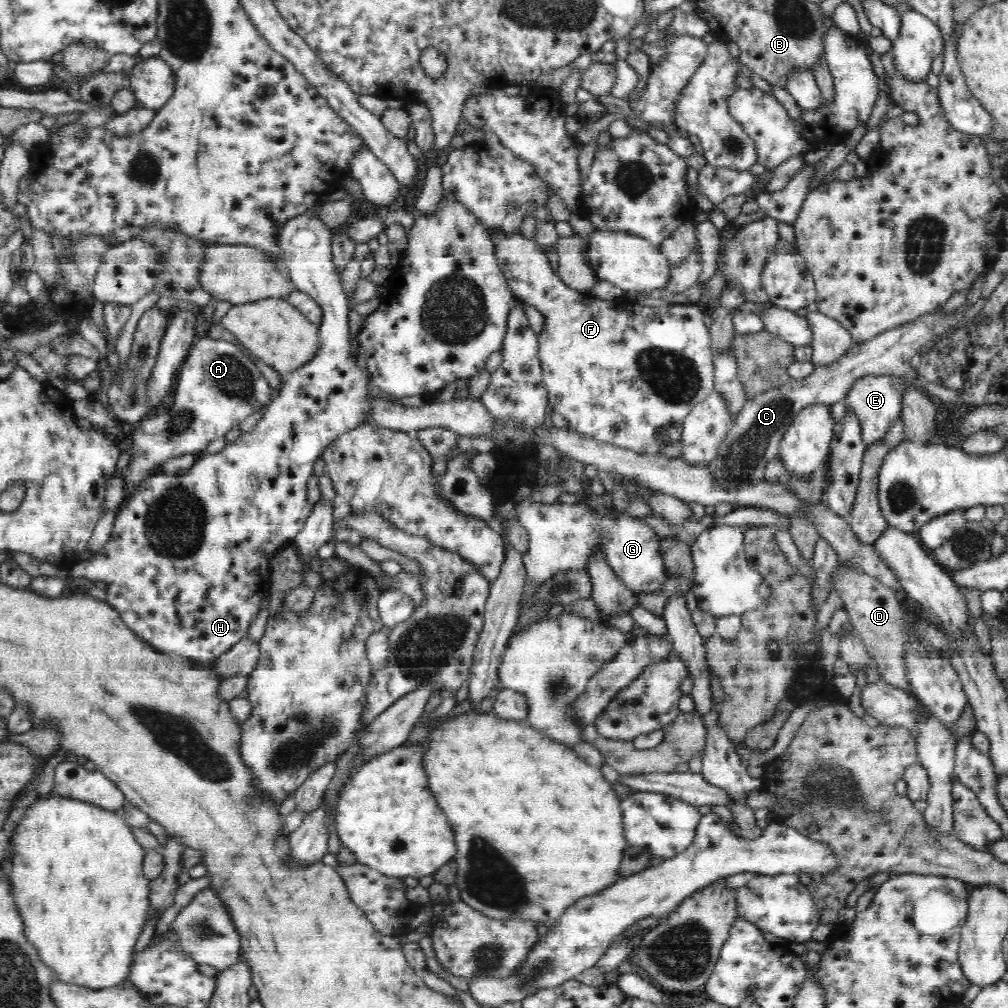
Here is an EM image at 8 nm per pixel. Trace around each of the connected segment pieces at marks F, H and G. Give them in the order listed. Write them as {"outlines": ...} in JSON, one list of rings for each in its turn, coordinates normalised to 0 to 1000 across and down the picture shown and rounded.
{"outlines":[[[[516,230],[512,232],[492,232],[490,239],[490,253],[492,253],[493,262],[496,263],[504,290],[508,291],[509,296],[520,299],[522,303],[531,304],[540,315],[542,315],[541,327],[533,333],[534,337],[534,353],[538,362],[538,373],[545,391],[545,403],[548,407],[558,412],[564,421],[564,425],[572,430],[595,438],[601,441],[609,441],[616,445],[627,446],[629,449],[645,450],[651,452],[654,449],[655,442],[662,440],[658,438],[657,427],[666,425],[667,422],[675,422],[679,419],[684,409],[697,397],[700,397],[704,390],[709,389],[709,370],[707,367],[707,349],[704,346],[706,336],[704,336],[703,326],[698,320],[698,310],[687,301],[667,301],[663,304],[655,304],[655,306],[645,306],[645,304],[635,304],[629,296],[617,294],[608,298],[596,298],[587,295],[586,292],[575,291],[569,285],[558,279],[556,273],[548,267],[546,258],[531,239],[520,236]]],[[[310,209],[303,210],[296,215],[289,216],[283,220],[274,232],[274,243],[278,243],[277,258],[281,260],[287,270],[289,281],[293,288],[307,292],[310,297],[315,300],[319,308],[319,319],[316,324],[317,344],[314,345],[313,353],[302,360],[302,363],[294,365],[287,372],[283,372],[281,382],[275,394],[265,401],[265,408],[262,408],[259,416],[255,419],[250,428],[239,430],[234,438],[224,438],[222,444],[213,450],[204,449],[194,454],[193,459],[180,471],[168,471],[165,469],[154,470],[149,474],[142,474],[136,480],[135,486],[123,493],[121,500],[115,506],[111,530],[105,538],[105,542],[96,550],[92,550],[89,556],[75,560],[68,567],[72,573],[83,572],[90,576],[101,575],[105,577],[106,599],[119,608],[119,613],[127,623],[139,632],[144,639],[151,640],[155,647],[164,650],[176,650],[180,653],[188,653],[198,658],[213,656],[216,651],[226,647],[235,637],[246,631],[246,625],[250,615],[256,611],[263,593],[266,589],[269,572],[267,571],[270,553],[280,544],[282,536],[290,538],[300,527],[302,518],[306,514],[312,501],[306,498],[306,474],[312,468],[312,456],[317,454],[320,446],[329,438],[341,431],[345,426],[351,426],[361,421],[361,411],[365,409],[365,368],[357,357],[351,353],[351,343],[348,341],[347,325],[345,322],[346,300],[345,293],[339,285],[338,274],[333,271],[333,265],[329,261],[328,233],[331,232],[328,226],[323,224],[315,213]]],[[[526,494],[511,500],[513,515],[524,527],[526,542],[519,552],[521,565],[531,581],[541,574],[563,565],[581,566],[588,549],[597,543],[599,557],[614,575],[629,589],[651,589],[657,585],[662,566],[655,547],[655,534],[639,515],[623,511],[602,511],[583,505],[579,499],[563,500],[555,496],[546,500],[532,499]]]]}

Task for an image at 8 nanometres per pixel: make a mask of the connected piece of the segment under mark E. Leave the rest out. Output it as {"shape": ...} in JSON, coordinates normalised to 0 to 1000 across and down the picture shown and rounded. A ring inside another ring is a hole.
{"shape":[[[865,371],[851,375],[845,385],[841,387],[837,399],[841,406],[845,406],[845,409],[849,410],[854,421],[855,437],[860,443],[873,438],[879,433],[879,429],[883,429],[883,423],[896,410],[894,389],[893,374]]]}

